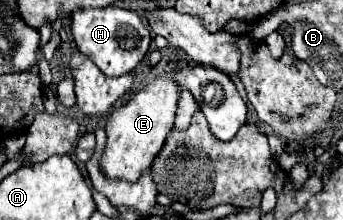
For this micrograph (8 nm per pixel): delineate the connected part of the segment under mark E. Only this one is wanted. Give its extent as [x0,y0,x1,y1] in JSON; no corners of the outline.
[99,66,179,184]

